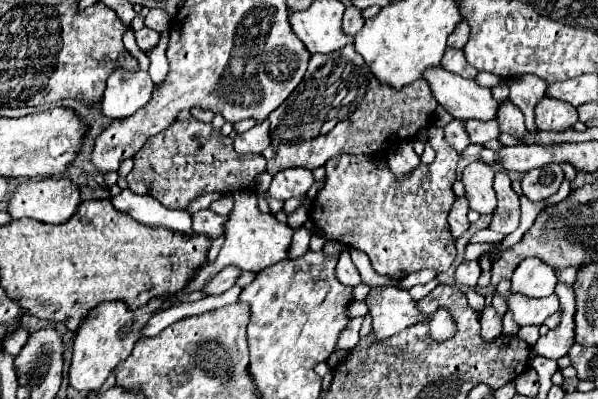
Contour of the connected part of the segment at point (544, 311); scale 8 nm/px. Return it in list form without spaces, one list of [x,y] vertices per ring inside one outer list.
[[[501,280],[495,292],[505,298],[507,310],[519,326],[541,326],[553,312],[559,310],[559,298],[555,294],[545,300],[531,300],[519,292],[513,292],[509,280]]]

